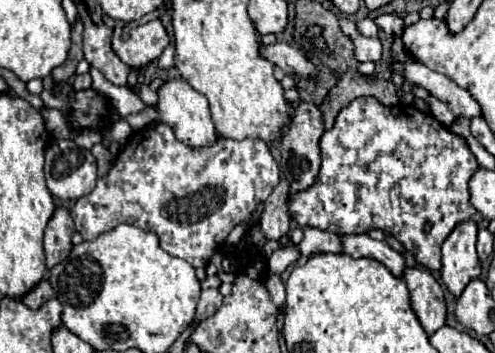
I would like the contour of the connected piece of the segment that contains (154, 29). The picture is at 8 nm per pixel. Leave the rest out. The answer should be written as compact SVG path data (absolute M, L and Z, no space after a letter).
M160 19L148 21L138 27L128 27L126 23L118 23L112 35L114 53L128 67L144 67L150 61L158 59L164 47L170 43L166 29Z

